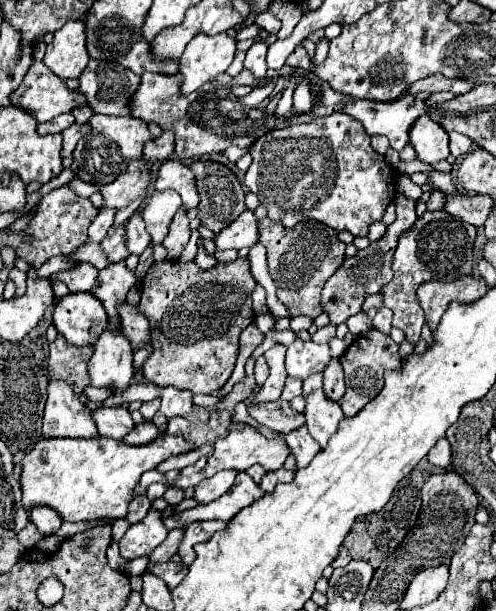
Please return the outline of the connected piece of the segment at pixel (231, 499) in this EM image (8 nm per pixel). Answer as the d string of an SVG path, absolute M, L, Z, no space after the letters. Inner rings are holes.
M240 472L236 476L236 482L234 482L232 490L228 490L228 494L222 494L212 504L196 506L192 510L182 512L182 514L168 516L168 518L164 518L164 524L166 524L168 530L172 530L176 526L192 524L196 520L222 520L222 522L230 522L242 508L250 506L252 502L260 500L262 496L264 496L264 492L260 490L260 486L246 472Z

